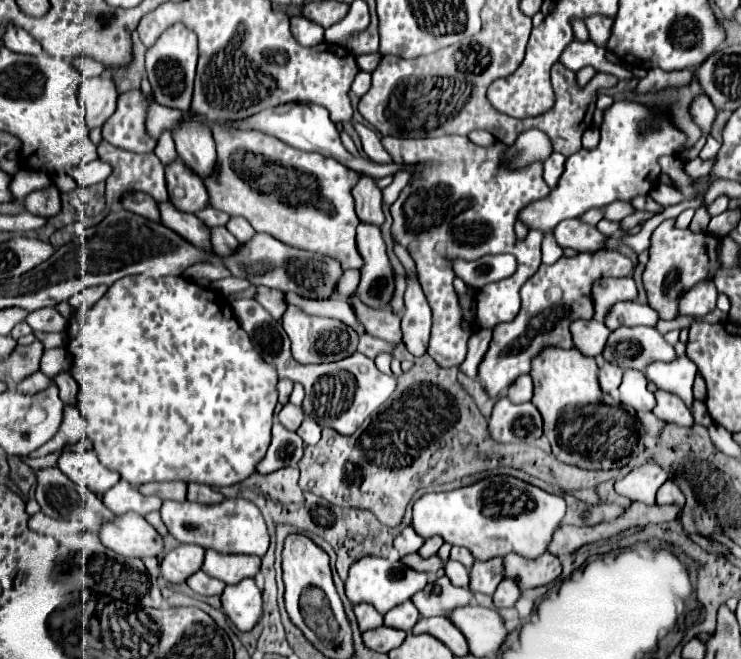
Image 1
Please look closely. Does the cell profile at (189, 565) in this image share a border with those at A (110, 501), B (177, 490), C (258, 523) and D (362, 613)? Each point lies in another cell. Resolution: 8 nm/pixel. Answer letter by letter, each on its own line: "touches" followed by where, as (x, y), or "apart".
A: apart
B: apart
C: touches (193, 544)
D: apart

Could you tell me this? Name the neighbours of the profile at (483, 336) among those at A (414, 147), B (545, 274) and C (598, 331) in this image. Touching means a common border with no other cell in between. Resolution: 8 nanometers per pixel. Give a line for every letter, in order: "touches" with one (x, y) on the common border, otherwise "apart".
A: touches (466, 346)
B: touches (484, 354)
C: apart

